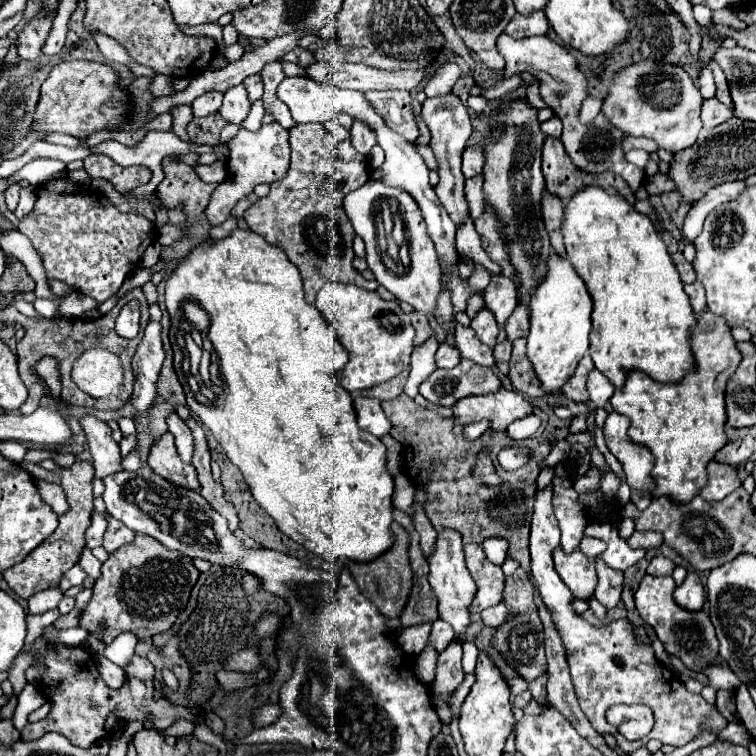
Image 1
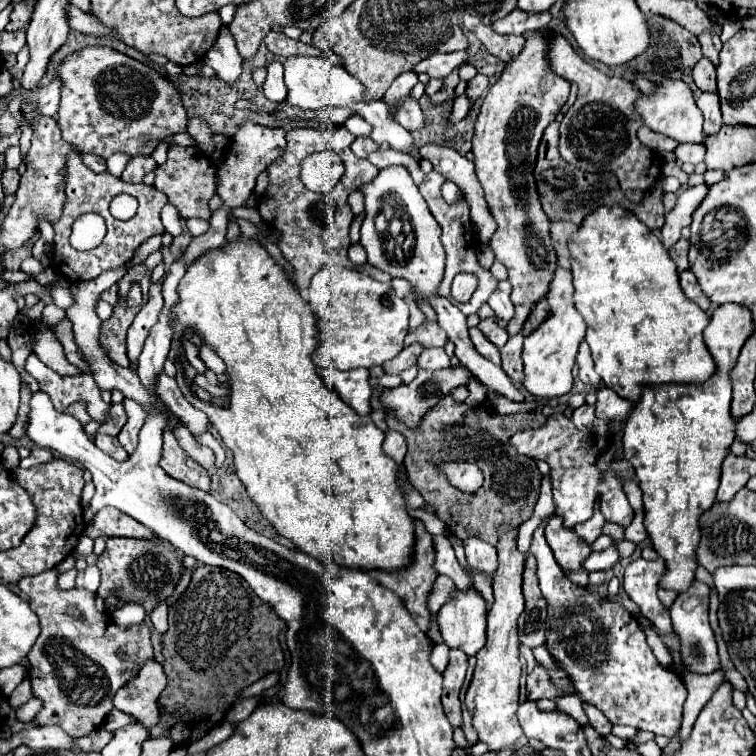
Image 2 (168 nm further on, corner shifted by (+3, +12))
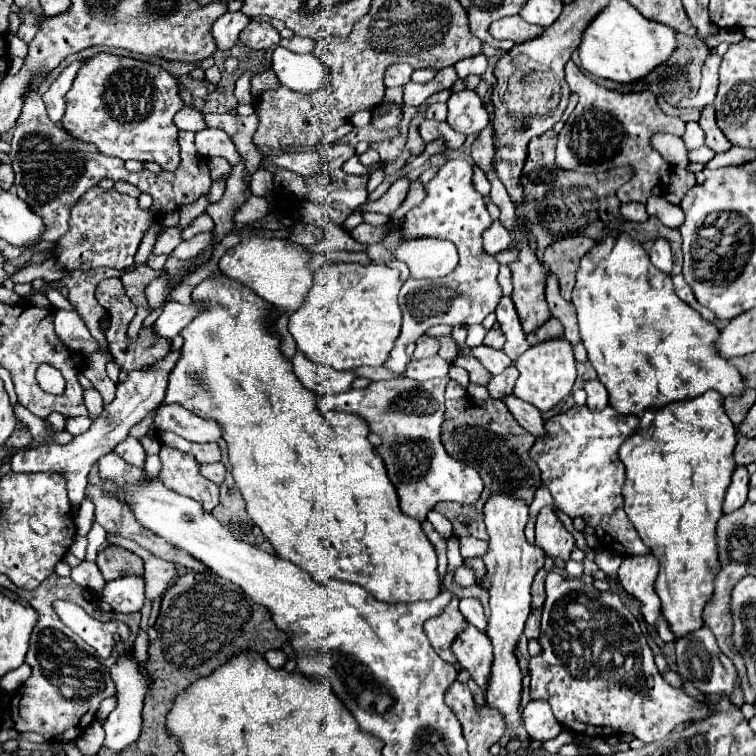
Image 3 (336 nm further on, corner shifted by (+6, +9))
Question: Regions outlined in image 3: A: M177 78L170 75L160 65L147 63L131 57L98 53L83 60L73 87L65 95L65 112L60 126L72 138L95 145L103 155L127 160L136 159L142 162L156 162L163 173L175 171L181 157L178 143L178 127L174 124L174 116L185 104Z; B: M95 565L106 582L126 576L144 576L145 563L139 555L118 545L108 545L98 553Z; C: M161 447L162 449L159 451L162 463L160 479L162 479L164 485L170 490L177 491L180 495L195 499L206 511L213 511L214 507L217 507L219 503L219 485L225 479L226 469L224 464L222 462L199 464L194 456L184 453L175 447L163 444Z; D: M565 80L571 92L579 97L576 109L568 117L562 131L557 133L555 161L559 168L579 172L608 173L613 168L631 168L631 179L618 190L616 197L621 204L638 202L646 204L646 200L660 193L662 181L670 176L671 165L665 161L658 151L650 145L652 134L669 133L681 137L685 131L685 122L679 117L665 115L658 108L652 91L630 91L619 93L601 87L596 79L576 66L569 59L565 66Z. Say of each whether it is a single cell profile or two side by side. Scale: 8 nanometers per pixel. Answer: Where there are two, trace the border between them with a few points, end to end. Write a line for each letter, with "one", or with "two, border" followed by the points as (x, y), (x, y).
A: one
B: one
C: two, border (199, 464), (199, 472), (218, 486)
D: one

